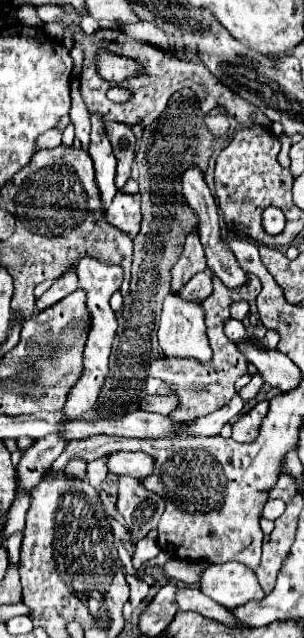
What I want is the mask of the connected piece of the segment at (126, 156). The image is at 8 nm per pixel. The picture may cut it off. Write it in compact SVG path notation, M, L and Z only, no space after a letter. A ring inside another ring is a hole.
M104 122L104 128L106 128L106 134L108 134L110 142L112 142L114 156L118 160L118 166L116 166L116 188L122 190L122 186L130 178L130 166L134 162L136 136L132 134L132 130L128 132L128 126L124 126L124 124Z

